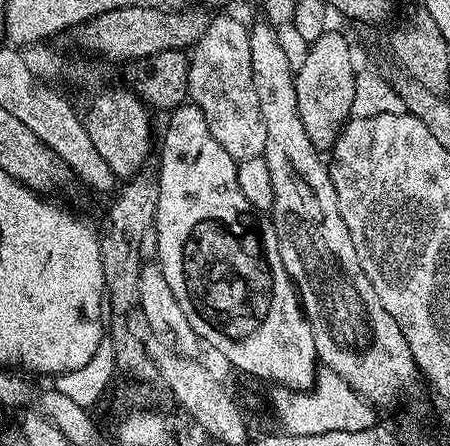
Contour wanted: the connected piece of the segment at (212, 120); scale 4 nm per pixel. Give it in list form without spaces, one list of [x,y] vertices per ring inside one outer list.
[[[212,16],[205,31],[189,50],[187,94],[209,123],[213,139],[229,151],[236,163],[262,157],[265,151],[265,119],[253,87],[253,51],[249,51],[250,30],[235,17]]]

